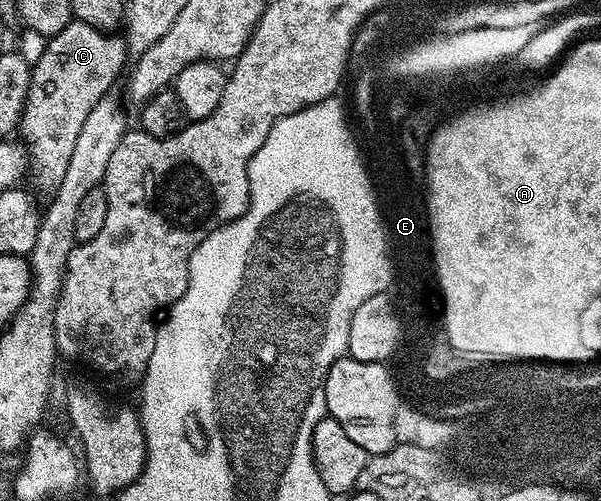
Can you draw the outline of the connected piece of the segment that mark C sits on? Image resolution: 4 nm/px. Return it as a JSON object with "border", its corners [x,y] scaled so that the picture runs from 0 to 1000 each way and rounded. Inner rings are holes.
{"border":[[[120,38],[116,48],[108,52],[92,72],[77,82],[72,106],[65,112],[65,122],[57,122],[52,140],[52,162],[48,164],[48,188],[42,196],[38,214],[38,238],[35,242],[35,265],[40,281],[50,285],[57,277],[90,265],[93,285],[123,289],[130,269],[141,246],[141,236],[148,224],[163,218],[171,206],[171,198],[186,182],[191,158],[205,140],[210,124],[215,124],[211,82],[198,68],[170,64],[141,44]]]}

